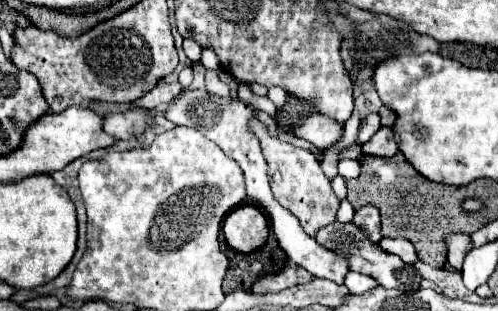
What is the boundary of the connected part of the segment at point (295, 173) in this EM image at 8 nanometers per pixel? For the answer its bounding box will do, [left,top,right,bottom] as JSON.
[249,118,339,236]

